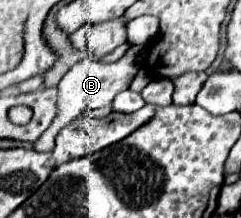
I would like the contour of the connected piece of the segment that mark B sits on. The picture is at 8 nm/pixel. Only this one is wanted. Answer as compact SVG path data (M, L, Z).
M133 45L121 59L117 59L113 63L101 63L95 57L87 57L85 61L79 61L77 65L73 65L69 69L69 73L65 73L65 77L59 83L59 101L57 101L59 111L57 111L57 117L53 119L49 129L33 143L35 151L39 151L39 153L51 151L53 143L55 143L55 135L59 133L59 129L63 129L67 123L71 123L73 119L77 119L85 111L91 111L91 109L97 109L97 107L109 107L117 93L129 89L133 77L141 69L139 57L143 57L143 47Z

